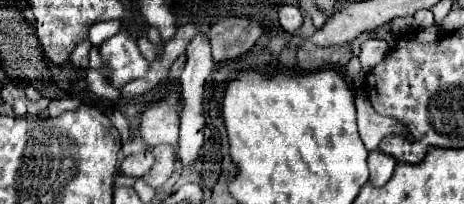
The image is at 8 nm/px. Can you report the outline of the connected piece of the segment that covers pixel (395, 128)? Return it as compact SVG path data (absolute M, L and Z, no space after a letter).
M358 90L356 92L355 106L358 132L360 132L360 138L362 138L364 146L366 146L366 150L376 150L378 144L380 144L380 140L386 134L406 132L400 122L396 122L394 118L380 116L372 108L372 104L368 102L368 96L365 90Z

